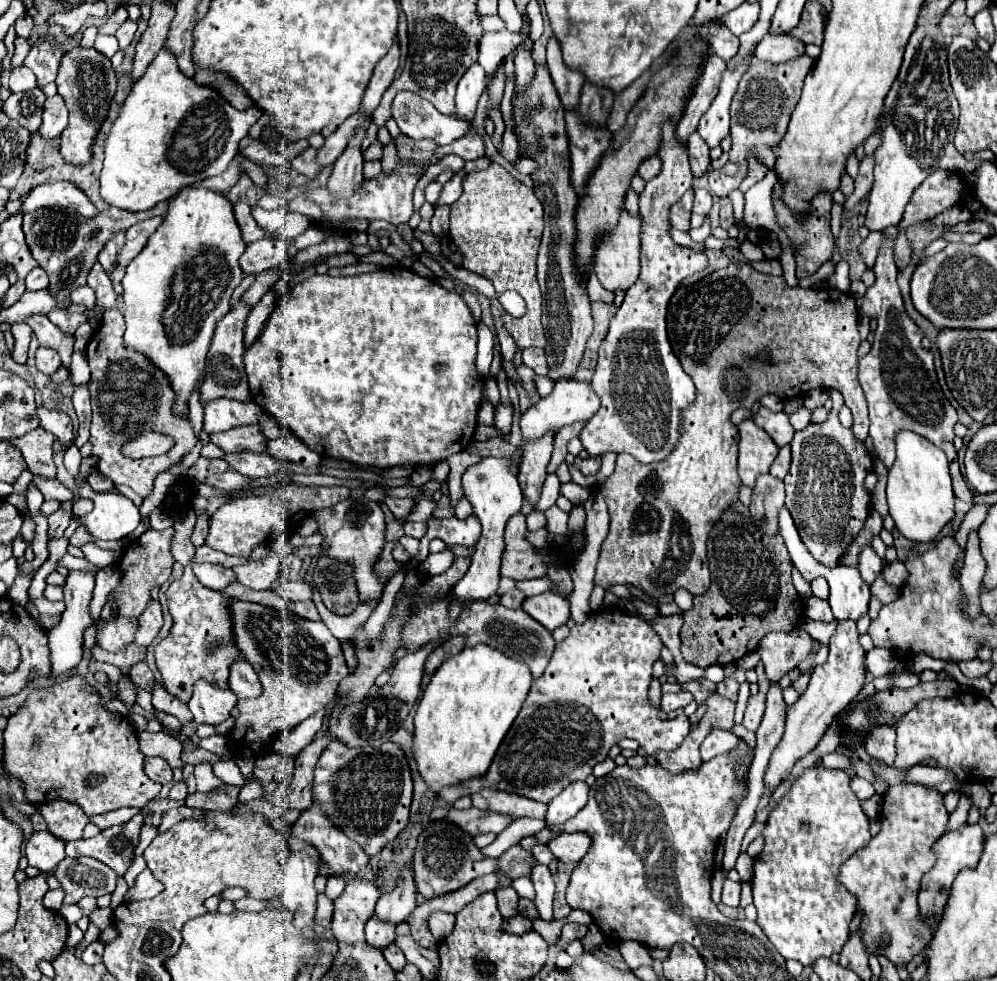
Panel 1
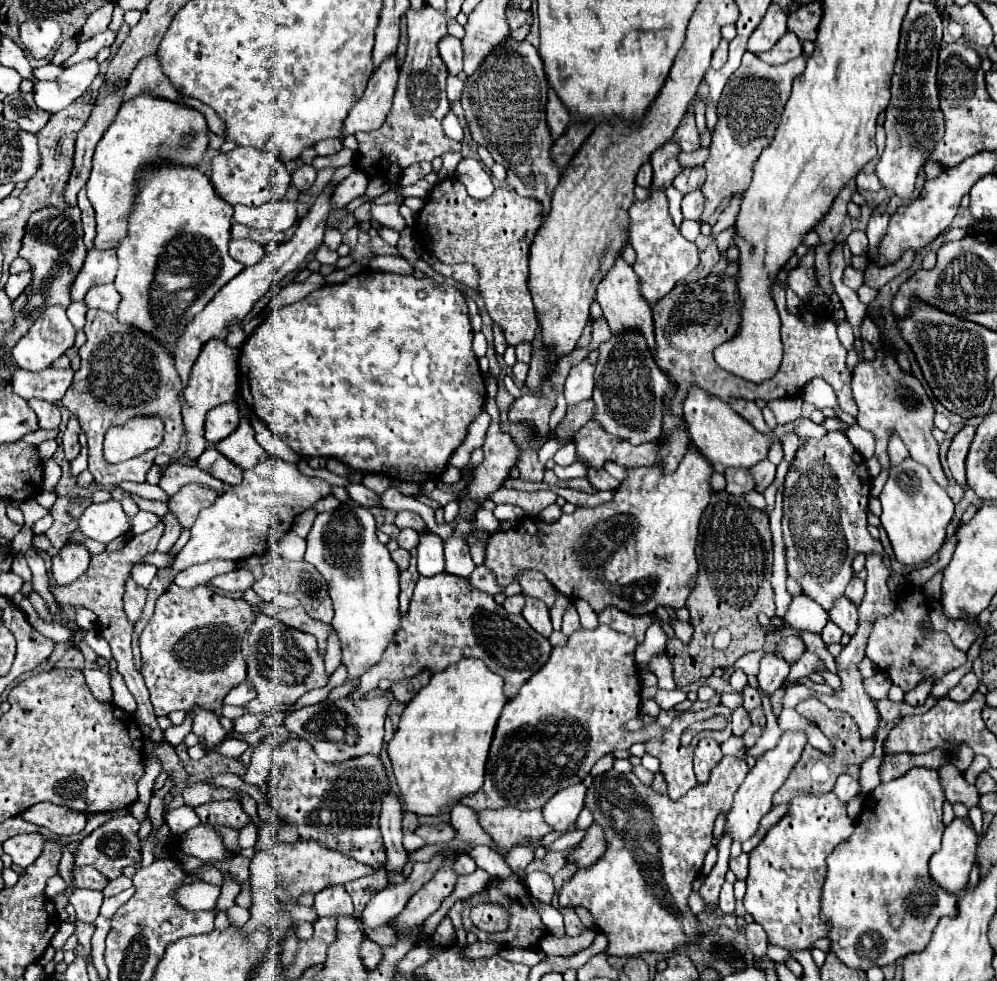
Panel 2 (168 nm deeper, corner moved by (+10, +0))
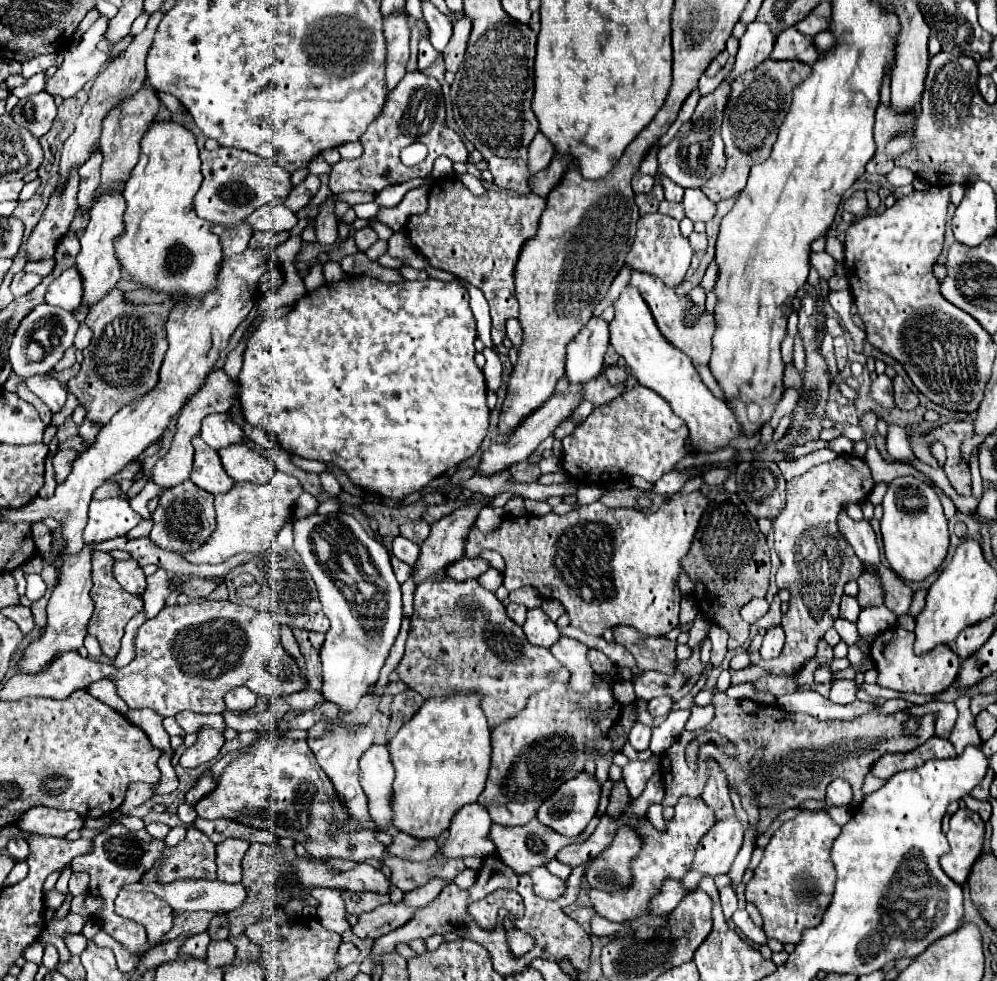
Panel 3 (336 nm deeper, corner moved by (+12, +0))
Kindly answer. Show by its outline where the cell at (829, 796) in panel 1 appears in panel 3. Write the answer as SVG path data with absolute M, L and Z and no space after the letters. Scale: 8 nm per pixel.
M802 811L796 815L796 819L786 821L770 839L770 843L764 849L764 857L760 865L754 871L754 877L750 883L746 883L746 901L754 903L764 919L764 931L768 937L778 939L780 943L798 943L804 929L816 927L822 921L824 911L830 905L830 899L834 895L834 883L836 883L836 869L830 859L830 849L836 837L840 835L840 825L836 825L830 815L824 811Z

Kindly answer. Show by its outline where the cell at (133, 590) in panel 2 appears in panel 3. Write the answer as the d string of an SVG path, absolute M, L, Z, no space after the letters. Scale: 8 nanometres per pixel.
M134 559L116 561L114 563L114 577L124 587L124 591L132 595L140 595L146 589L146 575Z

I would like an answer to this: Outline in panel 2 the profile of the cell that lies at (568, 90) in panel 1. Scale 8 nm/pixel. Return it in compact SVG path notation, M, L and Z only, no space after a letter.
M554 89L548 91L548 105L546 105L546 115L548 115L548 125L550 131L554 135L554 139L558 139L564 129L568 127L568 123L572 121L572 115L568 111L568 107L562 103L562 99L556 95Z

